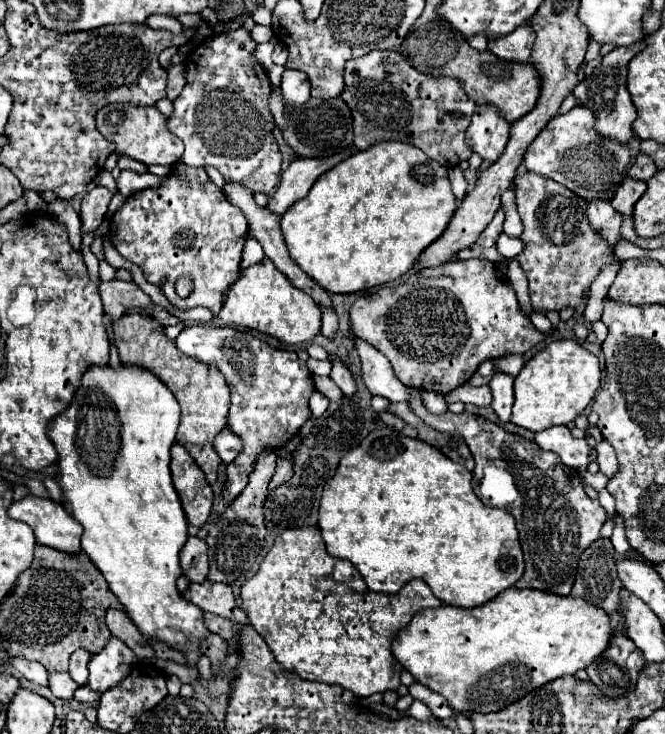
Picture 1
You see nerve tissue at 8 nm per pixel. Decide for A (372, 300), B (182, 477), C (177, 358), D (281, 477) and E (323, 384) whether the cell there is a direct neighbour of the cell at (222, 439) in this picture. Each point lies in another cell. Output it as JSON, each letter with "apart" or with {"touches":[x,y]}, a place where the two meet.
{"A":"apart","B":"apart","C":{"touches":[213,445]},"D":"apart","E":"apart"}

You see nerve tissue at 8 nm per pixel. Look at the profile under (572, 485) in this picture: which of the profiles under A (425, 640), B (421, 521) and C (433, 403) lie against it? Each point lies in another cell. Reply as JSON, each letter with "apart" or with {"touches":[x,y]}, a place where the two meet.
{"A":{"touches":[541,590]},"B":{"touches":[509,514]},"C":{"touches":[428,408]}}

